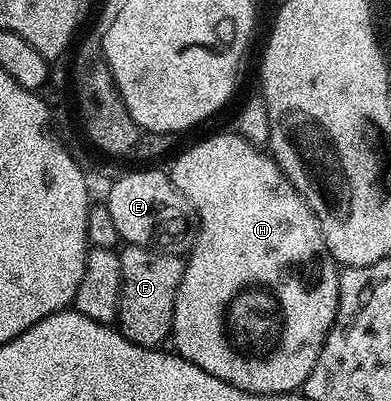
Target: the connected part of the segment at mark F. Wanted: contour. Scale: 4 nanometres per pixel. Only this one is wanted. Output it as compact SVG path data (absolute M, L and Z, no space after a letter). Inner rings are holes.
M129 244L119 249L122 262L122 294L120 295L120 314L118 330L130 342L143 348L160 348L163 340L167 341L172 335L172 315L174 314L174 298L178 294L178 286L182 282L184 265L183 255L167 250L140 248Z

